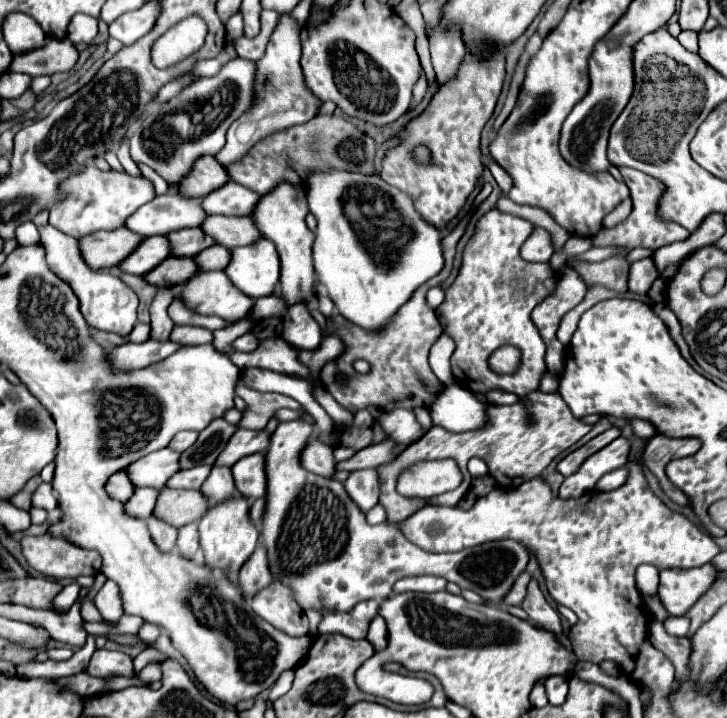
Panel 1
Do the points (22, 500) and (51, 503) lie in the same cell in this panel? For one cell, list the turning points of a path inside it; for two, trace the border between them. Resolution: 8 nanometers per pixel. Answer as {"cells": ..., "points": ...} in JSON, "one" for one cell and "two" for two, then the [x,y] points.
{"cells":"two","points":[[32,507],[33,492],[35,492],[35,490],[42,484],[42,482]]}

